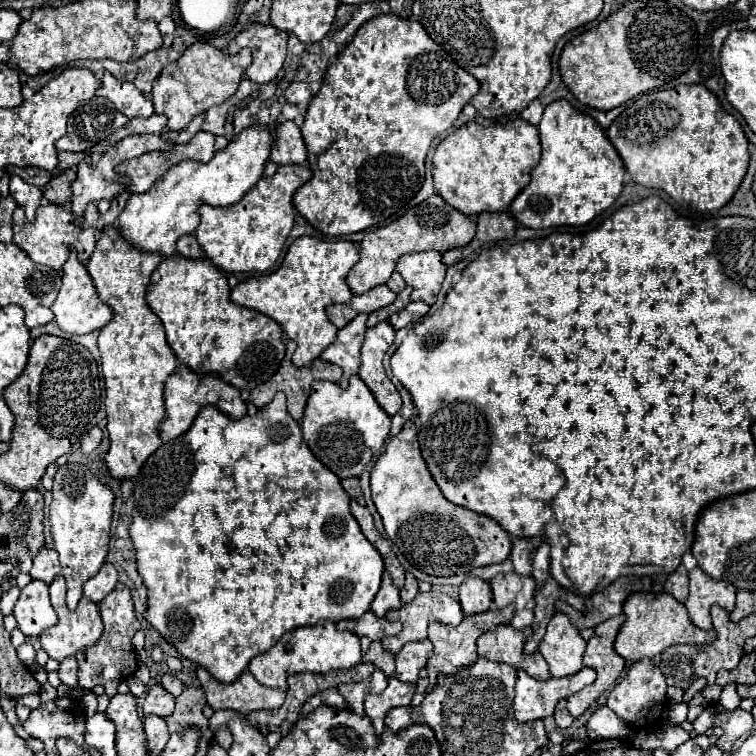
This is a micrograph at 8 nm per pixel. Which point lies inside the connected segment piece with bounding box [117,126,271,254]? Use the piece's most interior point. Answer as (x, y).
(152, 222)

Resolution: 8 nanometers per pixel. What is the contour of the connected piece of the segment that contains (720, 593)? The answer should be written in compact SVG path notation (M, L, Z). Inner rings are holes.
M701 568L689 570L689 598L685 602L691 622L701 630L711 630L709 608L713 604L731 612L735 606L737 588L725 580L709 578Z

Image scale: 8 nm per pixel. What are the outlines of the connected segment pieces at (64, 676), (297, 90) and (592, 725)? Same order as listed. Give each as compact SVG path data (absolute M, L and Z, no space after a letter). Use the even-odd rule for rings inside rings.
M67 658L61 662L59 668L59 678L63 684L67 684L69 688L77 686L77 660L75 658Z
M293 82L293 84L289 84L289 88L285 90L285 98L287 98L287 102L291 102L291 104L307 104L307 102L311 100L311 94L309 94L309 90L307 90L307 84L303 84L303 82Z
M607 706L595 708L587 722L587 734L591 740L625 740L629 738L629 732L629 726L625 726L625 722L621 722L621 718L617 718Z

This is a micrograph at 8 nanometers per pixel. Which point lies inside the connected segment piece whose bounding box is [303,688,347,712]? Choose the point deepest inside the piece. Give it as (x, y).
(331, 697)

